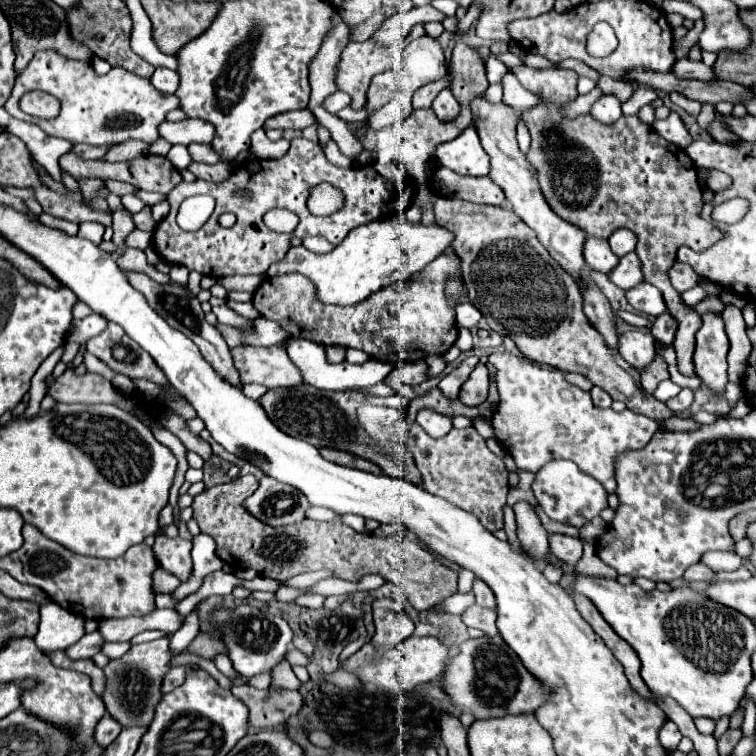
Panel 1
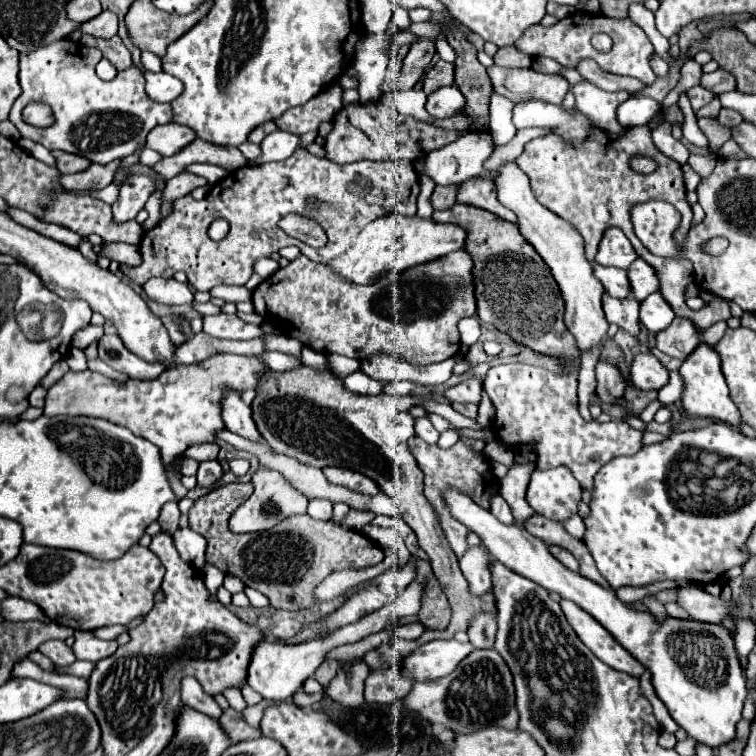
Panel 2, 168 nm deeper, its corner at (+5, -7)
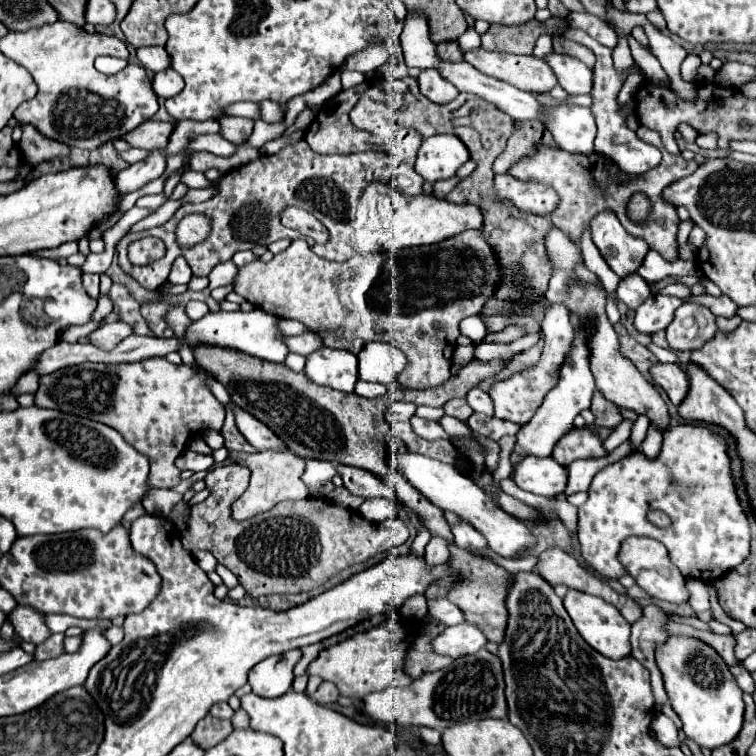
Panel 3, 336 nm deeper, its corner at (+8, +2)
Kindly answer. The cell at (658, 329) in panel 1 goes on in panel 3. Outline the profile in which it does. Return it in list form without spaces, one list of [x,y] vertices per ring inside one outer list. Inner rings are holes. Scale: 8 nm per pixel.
[[[683,303],[675,311],[673,323],[667,325],[665,339],[675,351],[693,351],[703,347],[703,343],[707,343],[715,331],[715,315],[707,307]]]

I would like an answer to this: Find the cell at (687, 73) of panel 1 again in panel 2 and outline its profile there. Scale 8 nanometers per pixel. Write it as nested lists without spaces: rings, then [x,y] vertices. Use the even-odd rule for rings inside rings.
[[[718,68],[716,72],[702,76],[702,86],[718,96],[718,94],[722,94],[722,92],[732,92],[732,90],[736,90],[736,78],[730,76],[728,70]]]

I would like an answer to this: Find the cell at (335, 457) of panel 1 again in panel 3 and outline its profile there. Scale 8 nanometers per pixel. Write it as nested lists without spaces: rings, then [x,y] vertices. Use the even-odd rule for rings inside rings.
[[[337,465],[337,473],[343,479],[343,487],[353,495],[361,495],[365,499],[369,499],[369,497],[393,499],[395,497],[393,487],[387,485],[377,475],[373,475],[371,471],[365,471],[359,467],[349,467],[349,465]]]

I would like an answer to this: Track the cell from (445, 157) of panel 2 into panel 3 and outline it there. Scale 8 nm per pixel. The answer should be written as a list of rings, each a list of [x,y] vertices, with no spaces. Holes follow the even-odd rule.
[[[433,135],[423,139],[419,147],[415,171],[423,179],[435,183],[453,177],[469,159],[469,149],[457,135]]]

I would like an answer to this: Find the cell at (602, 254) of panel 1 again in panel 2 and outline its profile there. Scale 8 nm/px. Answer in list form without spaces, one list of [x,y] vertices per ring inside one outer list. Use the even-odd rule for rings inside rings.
[[[594,264],[594,274],[604,284],[606,292],[614,298],[628,298],[632,294],[628,272],[622,272],[620,268],[606,268],[600,264]]]

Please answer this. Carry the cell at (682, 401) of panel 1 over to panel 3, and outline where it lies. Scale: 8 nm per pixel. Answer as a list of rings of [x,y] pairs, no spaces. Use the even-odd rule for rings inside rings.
[[[651,423],[649,425],[649,431],[647,431],[647,437],[643,439],[643,443],[639,445],[639,449],[649,457],[655,457],[657,453],[659,453],[659,449],[661,449],[661,429],[655,425],[655,423]]]

